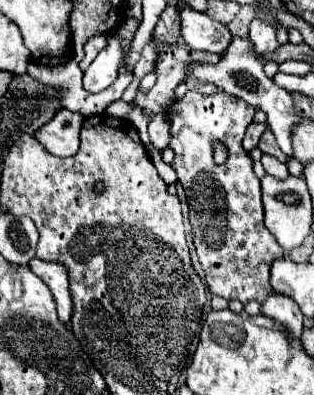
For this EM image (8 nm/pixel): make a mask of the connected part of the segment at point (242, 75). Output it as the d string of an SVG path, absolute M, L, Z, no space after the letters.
M234 37L230 47L226 49L226 55L216 63L216 65L208 65L208 63L188 63L186 69L186 77L194 77L200 83L214 83L220 91L230 93L234 97L244 99L248 105L258 107L266 113L268 117L268 125L276 135L276 141L280 141L282 151L288 153L288 157L293 154L292 147L292 125L298 121L298 113L294 111L294 103L292 97L286 89L278 87L274 81L270 81L264 75L264 61L260 57L256 57L254 53L254 45L250 39L242 39L242 37Z

